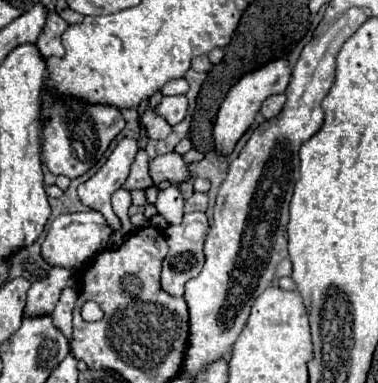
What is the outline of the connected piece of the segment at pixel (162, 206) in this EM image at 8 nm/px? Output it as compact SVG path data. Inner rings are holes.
M169 186L167 190L161 190L157 196L157 210L163 218L169 220L169 224L179 224L183 220L183 194L179 186Z

